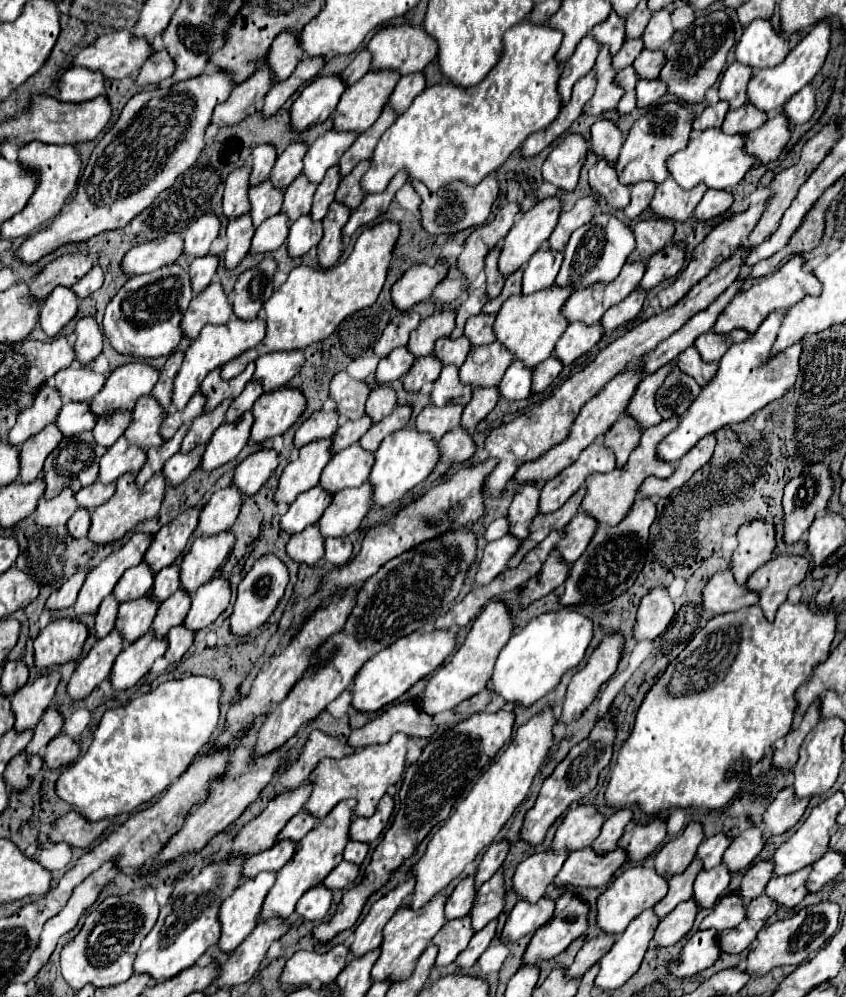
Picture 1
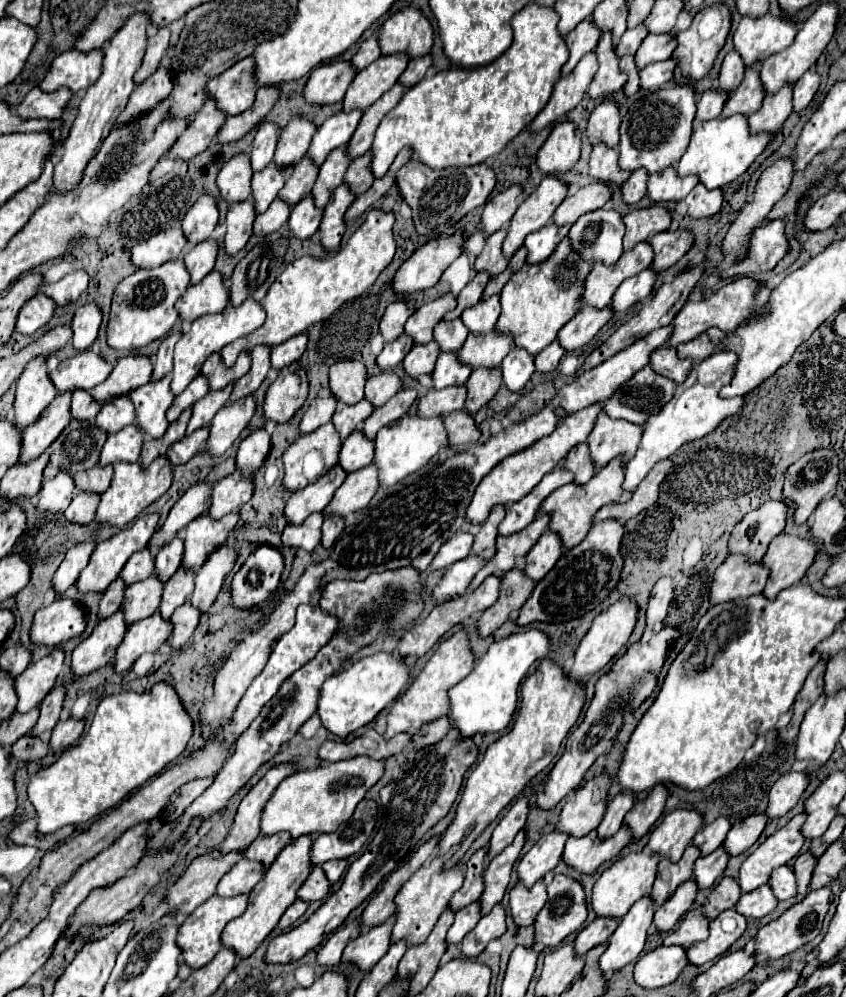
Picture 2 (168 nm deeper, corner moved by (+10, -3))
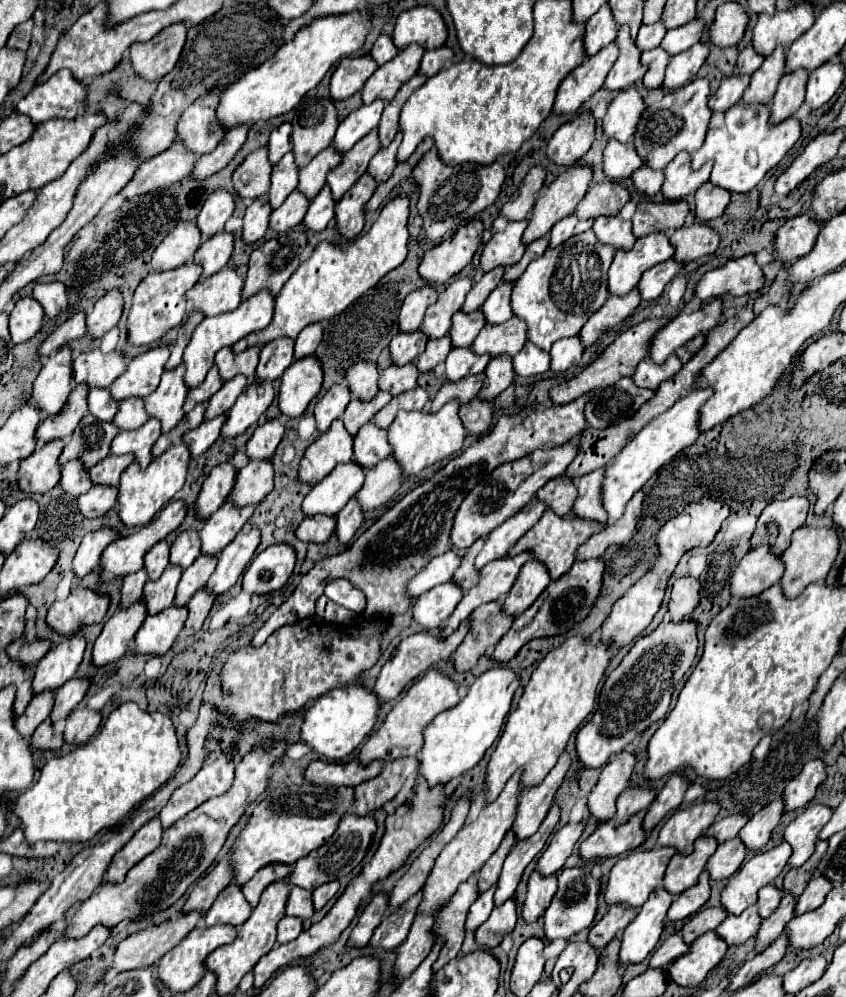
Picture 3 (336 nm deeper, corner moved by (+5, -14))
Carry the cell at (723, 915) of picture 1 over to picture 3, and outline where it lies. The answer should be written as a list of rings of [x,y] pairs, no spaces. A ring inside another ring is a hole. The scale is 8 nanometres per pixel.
[[[675,933],[661,947],[655,949],[655,953],[653,953],[651,961],[649,961],[649,967],[667,967],[675,959],[679,959],[685,951],[689,951],[689,947],[691,945],[683,941],[681,933]]]

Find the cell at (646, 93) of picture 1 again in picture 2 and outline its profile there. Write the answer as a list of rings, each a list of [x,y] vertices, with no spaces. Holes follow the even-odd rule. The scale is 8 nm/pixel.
[[[668,58],[668,60],[656,62],[656,64],[648,64],[640,72],[640,86],[644,90],[658,90],[658,88],[666,86],[674,76],[676,66],[678,66],[676,58]]]

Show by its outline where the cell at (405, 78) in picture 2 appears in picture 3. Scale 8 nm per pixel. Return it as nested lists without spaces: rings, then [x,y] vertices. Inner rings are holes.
[[[439,47],[439,49],[433,49],[433,51],[425,51],[417,75],[423,75],[423,77],[437,75],[445,65],[449,65],[451,57],[453,57],[453,51],[449,47]]]

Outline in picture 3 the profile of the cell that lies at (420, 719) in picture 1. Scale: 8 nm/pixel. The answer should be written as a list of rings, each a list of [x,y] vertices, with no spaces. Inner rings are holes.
[[[357,759],[349,761],[313,761],[307,771],[305,779],[315,785],[359,785],[367,779],[379,775],[385,767],[383,761],[375,761],[371,765],[357,763]]]

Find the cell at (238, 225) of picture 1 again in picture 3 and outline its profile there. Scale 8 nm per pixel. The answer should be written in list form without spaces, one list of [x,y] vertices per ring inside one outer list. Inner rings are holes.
[[[267,195],[255,199],[247,207],[245,217],[243,217],[243,237],[241,237],[245,245],[253,245],[255,241],[259,241],[265,235],[269,215],[271,215],[271,207],[269,207]]]

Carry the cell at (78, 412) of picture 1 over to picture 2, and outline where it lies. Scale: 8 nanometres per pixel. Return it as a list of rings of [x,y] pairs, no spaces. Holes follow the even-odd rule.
[[[76,388],[72,396],[72,418],[76,420],[94,420],[100,412],[100,402],[90,396],[88,390]]]

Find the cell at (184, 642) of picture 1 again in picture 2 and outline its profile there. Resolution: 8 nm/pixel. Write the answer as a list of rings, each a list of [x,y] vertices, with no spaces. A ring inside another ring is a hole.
[[[184,602],[174,614],[172,614],[172,624],[174,624],[174,630],[172,630],[172,636],[168,640],[168,646],[172,650],[178,650],[180,646],[184,646],[184,642],[192,636],[192,632],[196,630],[198,626],[198,618],[200,618],[200,608],[192,606],[190,602]]]

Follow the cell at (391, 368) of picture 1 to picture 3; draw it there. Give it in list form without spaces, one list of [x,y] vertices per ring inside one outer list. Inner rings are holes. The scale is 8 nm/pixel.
[[[421,331],[397,333],[389,343],[391,363],[395,363],[395,367],[403,367],[403,363],[415,361],[425,351],[425,343],[427,337],[423,337]]]

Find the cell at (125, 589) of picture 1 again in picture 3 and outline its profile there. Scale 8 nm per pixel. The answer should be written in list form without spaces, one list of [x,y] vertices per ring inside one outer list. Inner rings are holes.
[[[159,541],[153,549],[149,549],[145,553],[143,569],[147,569],[147,577],[151,581],[155,581],[155,579],[161,577],[161,573],[165,571],[167,565],[169,565],[169,543],[167,541]]]

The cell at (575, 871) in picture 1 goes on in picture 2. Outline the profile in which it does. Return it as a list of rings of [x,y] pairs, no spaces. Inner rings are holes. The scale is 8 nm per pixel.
[[[622,826],[616,836],[610,836],[606,840],[598,840],[598,834],[596,830],[588,832],[586,836],[582,838],[574,838],[570,836],[566,840],[566,846],[564,846],[564,860],[566,864],[574,866],[578,872],[582,874],[594,874],[594,870],[606,862],[606,860],[614,860],[620,850],[632,840],[632,832]]]

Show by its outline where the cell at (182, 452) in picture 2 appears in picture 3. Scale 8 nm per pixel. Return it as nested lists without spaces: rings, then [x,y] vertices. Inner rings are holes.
[[[219,415],[211,421],[201,423],[197,429],[187,431],[187,435],[183,435],[183,443],[187,443],[191,459],[197,459],[199,455],[203,455],[217,441],[223,421],[225,421],[225,415]]]

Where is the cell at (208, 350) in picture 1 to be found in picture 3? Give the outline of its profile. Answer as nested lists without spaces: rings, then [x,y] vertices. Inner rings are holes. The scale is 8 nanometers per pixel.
[[[259,291],[257,295],[253,295],[251,299],[243,301],[235,311],[223,313],[223,315],[215,315],[215,317],[205,317],[199,327],[193,331],[193,337],[189,341],[189,345],[185,347],[183,353],[183,365],[185,365],[185,383],[189,389],[199,387],[207,375],[207,371],[213,367],[213,359],[215,353],[223,347],[233,347],[239,339],[247,337],[249,333],[261,331],[261,327],[267,327],[271,323],[273,317],[273,297],[269,295],[269,291]]]

